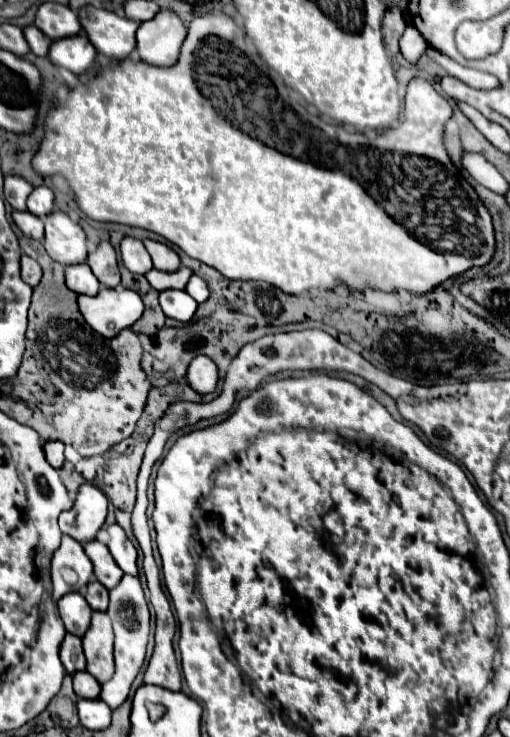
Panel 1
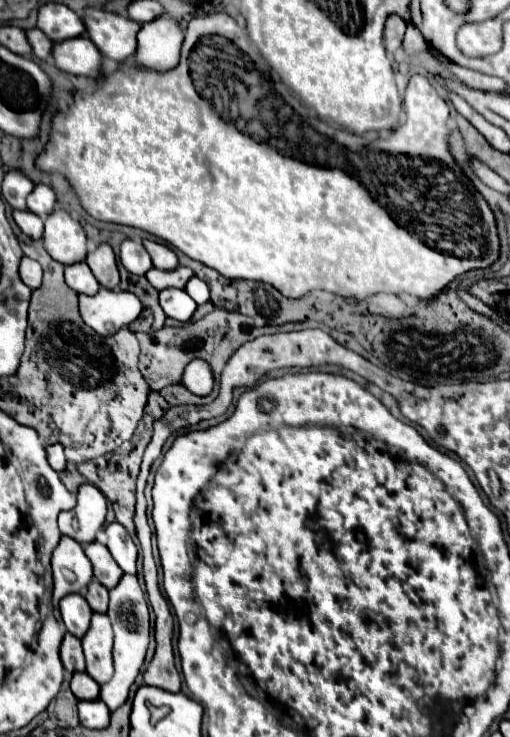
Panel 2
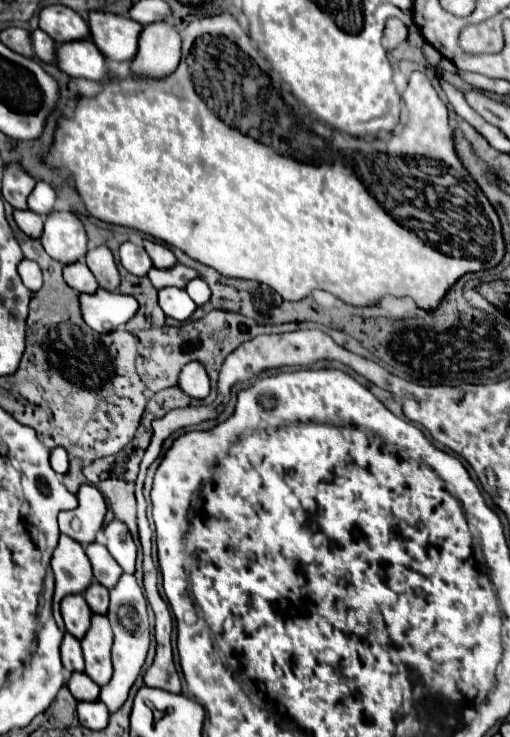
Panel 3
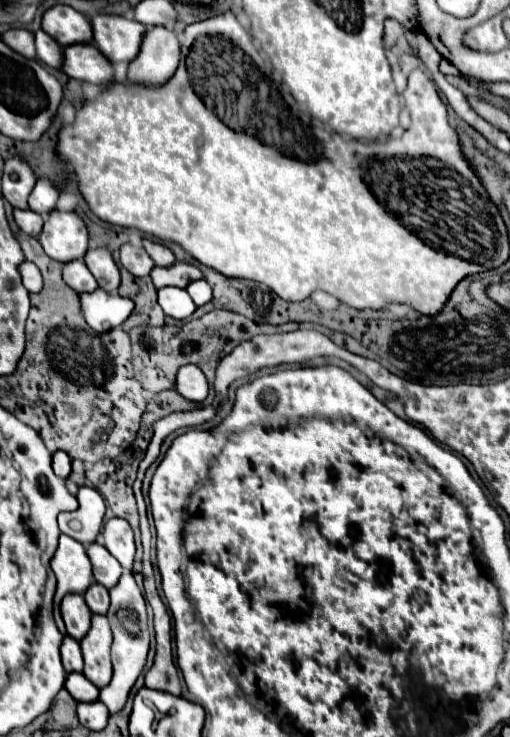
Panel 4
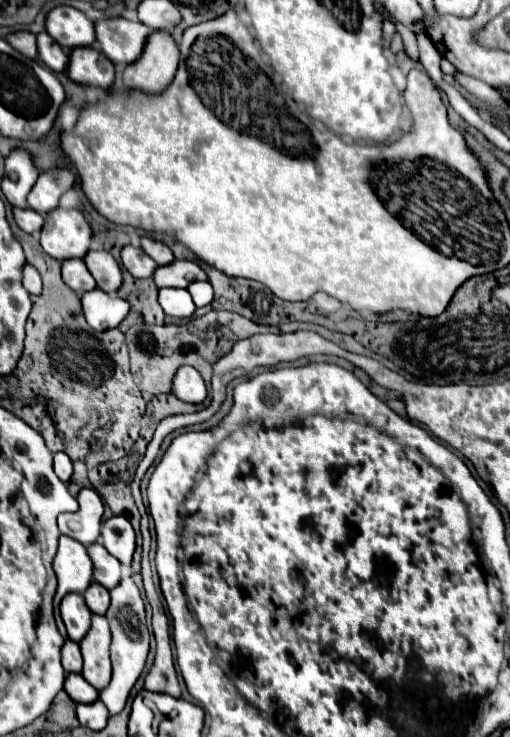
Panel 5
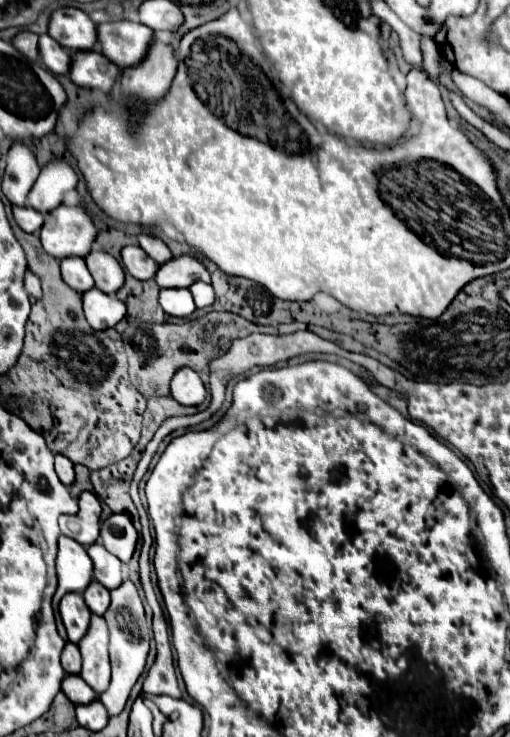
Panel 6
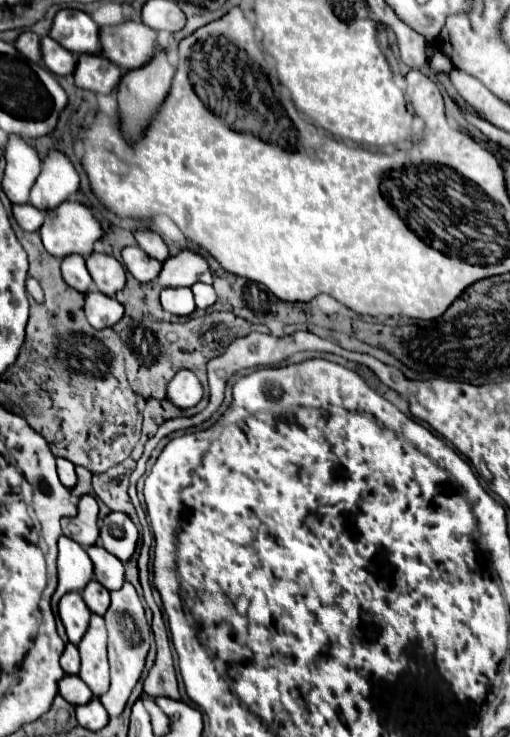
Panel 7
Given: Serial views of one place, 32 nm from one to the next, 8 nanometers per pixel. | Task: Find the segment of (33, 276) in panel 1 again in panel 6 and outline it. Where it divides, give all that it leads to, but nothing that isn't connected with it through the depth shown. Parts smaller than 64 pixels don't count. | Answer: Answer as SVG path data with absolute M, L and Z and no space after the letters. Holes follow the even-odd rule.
M28 268L26 270L26 276L24 276L24 288L28 290L28 294L32 294L34 298L40 298L42 296L42 288L40 288L40 278L36 274L32 274L32 270Z

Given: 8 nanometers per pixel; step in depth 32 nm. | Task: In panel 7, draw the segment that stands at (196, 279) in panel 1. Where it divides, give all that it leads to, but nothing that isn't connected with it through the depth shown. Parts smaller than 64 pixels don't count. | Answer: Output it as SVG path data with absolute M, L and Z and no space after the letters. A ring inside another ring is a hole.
M194 284L192 286L194 292L194 300L196 300L196 308L210 308L216 302L216 292L212 286L208 284Z

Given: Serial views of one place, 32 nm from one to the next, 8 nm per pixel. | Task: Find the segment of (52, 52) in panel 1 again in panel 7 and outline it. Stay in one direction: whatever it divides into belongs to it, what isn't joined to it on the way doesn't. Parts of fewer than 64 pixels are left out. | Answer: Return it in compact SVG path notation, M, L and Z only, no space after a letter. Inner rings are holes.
M80 54L72 72L74 84L84 90L110 94L118 84L122 72L116 64L106 60L102 54Z

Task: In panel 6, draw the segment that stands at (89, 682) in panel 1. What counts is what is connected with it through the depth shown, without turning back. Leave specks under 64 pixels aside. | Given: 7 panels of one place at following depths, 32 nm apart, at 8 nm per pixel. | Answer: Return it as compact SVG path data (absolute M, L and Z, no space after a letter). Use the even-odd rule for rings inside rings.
M68 674L62 680L62 692L74 702L74 704L90 704L96 700L96 692L82 680L78 674Z

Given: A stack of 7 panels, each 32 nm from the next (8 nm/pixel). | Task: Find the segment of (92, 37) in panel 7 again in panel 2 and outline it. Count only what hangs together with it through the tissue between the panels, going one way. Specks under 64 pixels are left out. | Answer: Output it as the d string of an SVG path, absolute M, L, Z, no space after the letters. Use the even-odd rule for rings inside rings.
M48 2L38 10L36 26L50 36L52 42L62 42L68 38L76 38L84 34L84 24L76 12L72 12L64 4Z

